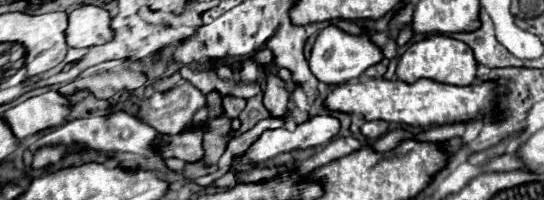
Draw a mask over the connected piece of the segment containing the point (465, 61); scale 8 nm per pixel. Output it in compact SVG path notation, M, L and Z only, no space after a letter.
M434 34L428 36L420 42L414 42L400 58L398 68L396 68L396 76L398 80L412 84L420 78L428 78L434 82L444 82L444 84L454 84L454 86L470 86L476 82L476 58L474 52L468 44L450 38L446 34Z

